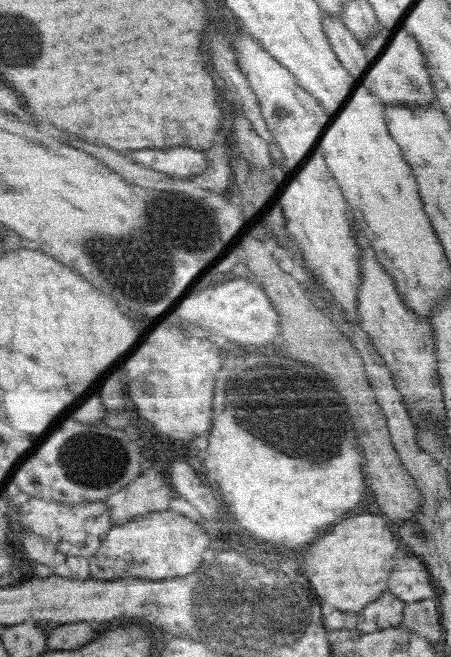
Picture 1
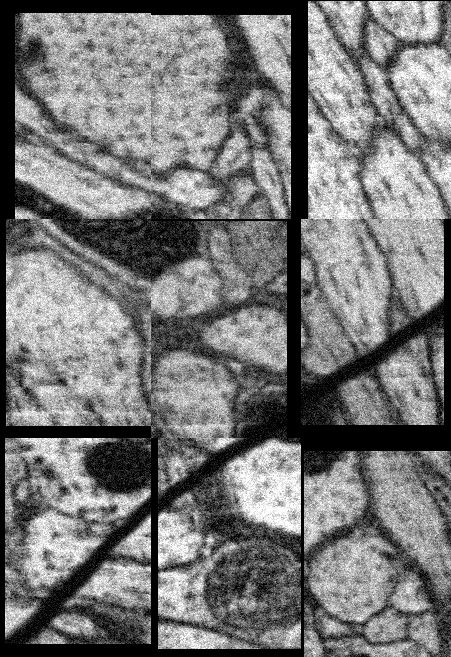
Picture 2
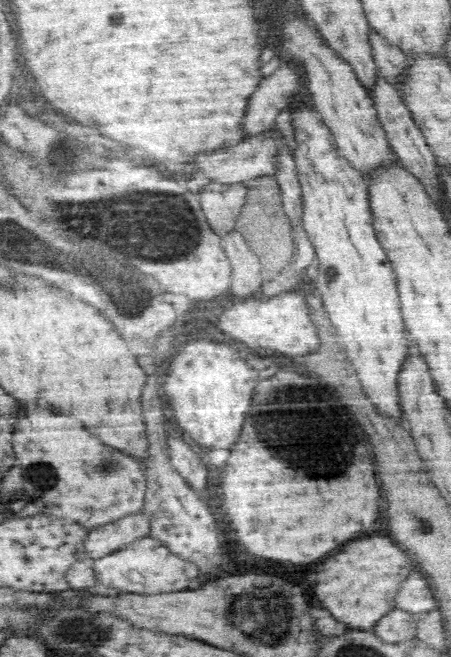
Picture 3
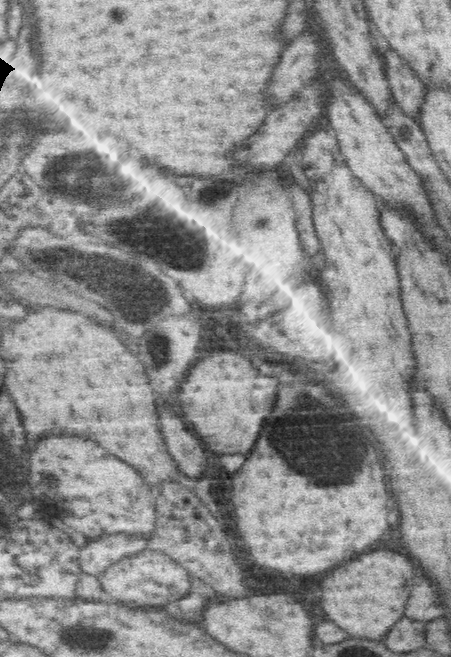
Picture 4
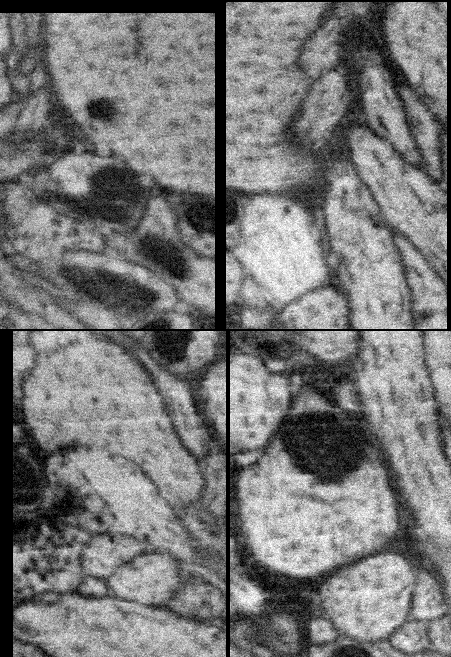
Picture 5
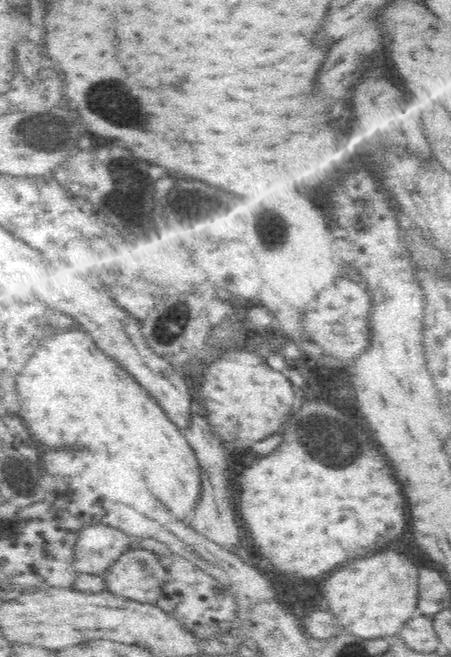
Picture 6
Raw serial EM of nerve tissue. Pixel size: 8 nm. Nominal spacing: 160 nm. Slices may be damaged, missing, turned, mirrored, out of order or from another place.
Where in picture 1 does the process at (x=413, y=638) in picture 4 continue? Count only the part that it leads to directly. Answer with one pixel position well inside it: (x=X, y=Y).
(x=387, y=612)

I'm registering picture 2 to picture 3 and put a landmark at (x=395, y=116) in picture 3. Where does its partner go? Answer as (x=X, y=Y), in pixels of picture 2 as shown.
(x=407, y=124)

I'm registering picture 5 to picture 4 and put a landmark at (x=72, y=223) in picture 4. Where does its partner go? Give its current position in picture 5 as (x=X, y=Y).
(x=56, y=231)

